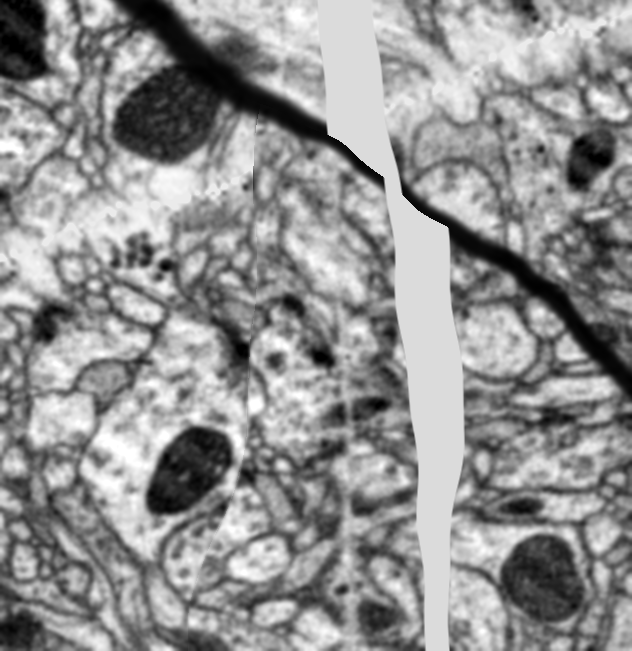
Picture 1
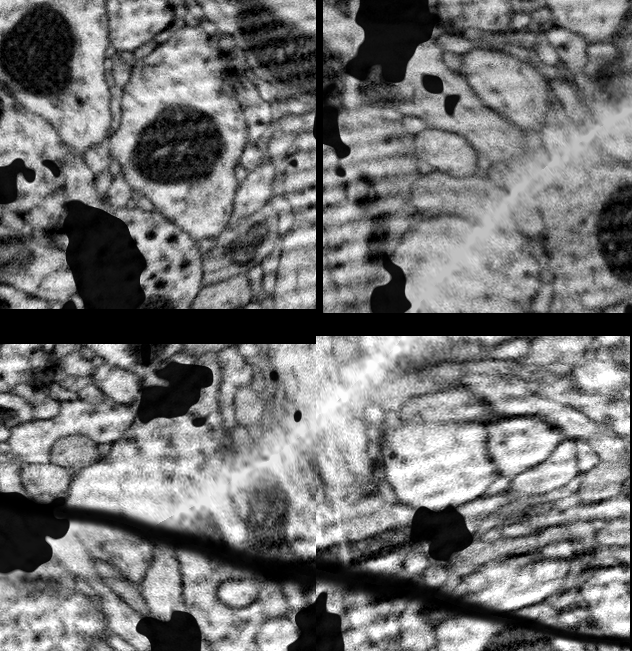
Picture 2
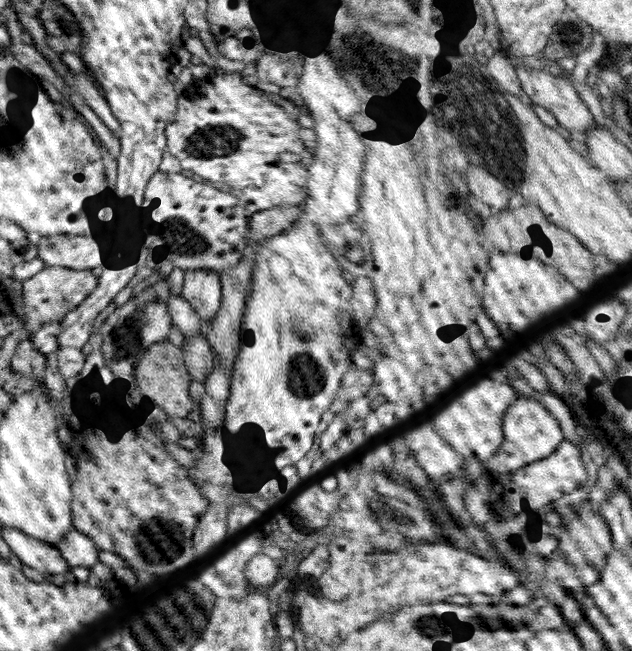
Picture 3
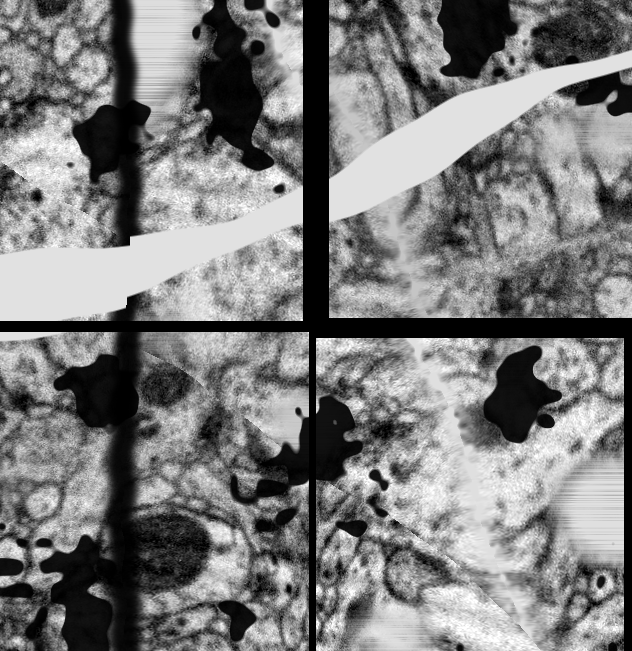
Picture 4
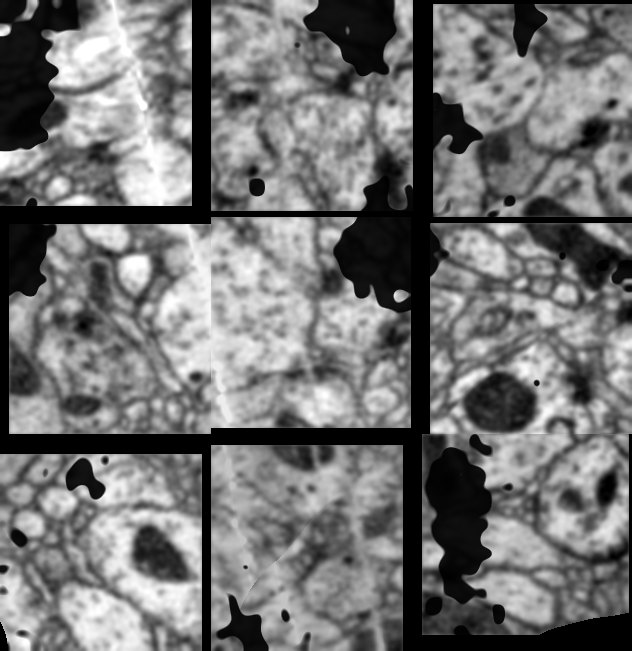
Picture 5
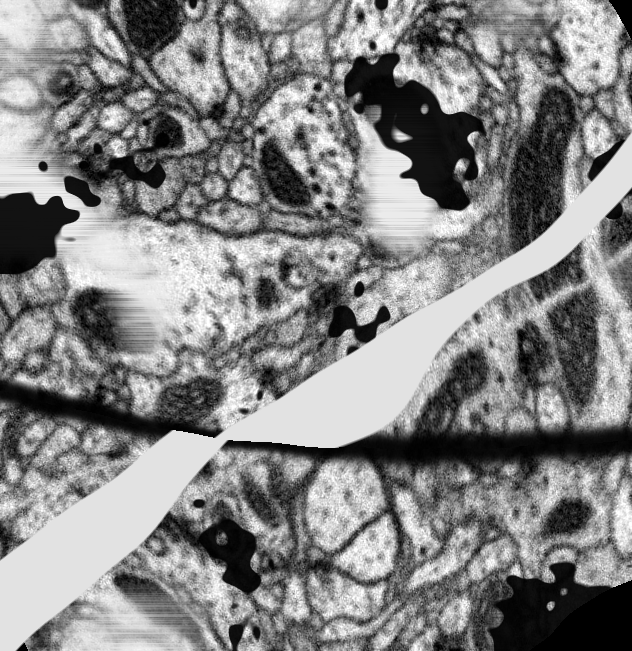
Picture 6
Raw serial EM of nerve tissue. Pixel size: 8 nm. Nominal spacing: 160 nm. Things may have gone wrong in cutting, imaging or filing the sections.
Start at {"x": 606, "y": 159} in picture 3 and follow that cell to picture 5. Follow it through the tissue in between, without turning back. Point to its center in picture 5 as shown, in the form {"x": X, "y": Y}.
{"x": 58, "y": 503}

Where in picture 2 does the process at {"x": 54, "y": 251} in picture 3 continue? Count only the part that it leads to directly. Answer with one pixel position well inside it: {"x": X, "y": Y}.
{"x": 38, "y": 270}

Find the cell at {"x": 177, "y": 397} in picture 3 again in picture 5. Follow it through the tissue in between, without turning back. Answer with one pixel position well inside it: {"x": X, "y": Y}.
{"x": 511, "y": 168}

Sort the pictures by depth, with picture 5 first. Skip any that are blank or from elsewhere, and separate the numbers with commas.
5, 4, 1, 2, 6, 3

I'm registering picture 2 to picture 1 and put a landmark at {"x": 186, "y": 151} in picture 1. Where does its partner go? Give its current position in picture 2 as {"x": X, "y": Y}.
{"x": 213, "y": 182}

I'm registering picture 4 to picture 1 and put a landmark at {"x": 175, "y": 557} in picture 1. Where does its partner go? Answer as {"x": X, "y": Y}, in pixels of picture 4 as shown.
{"x": 561, "y": 411}

